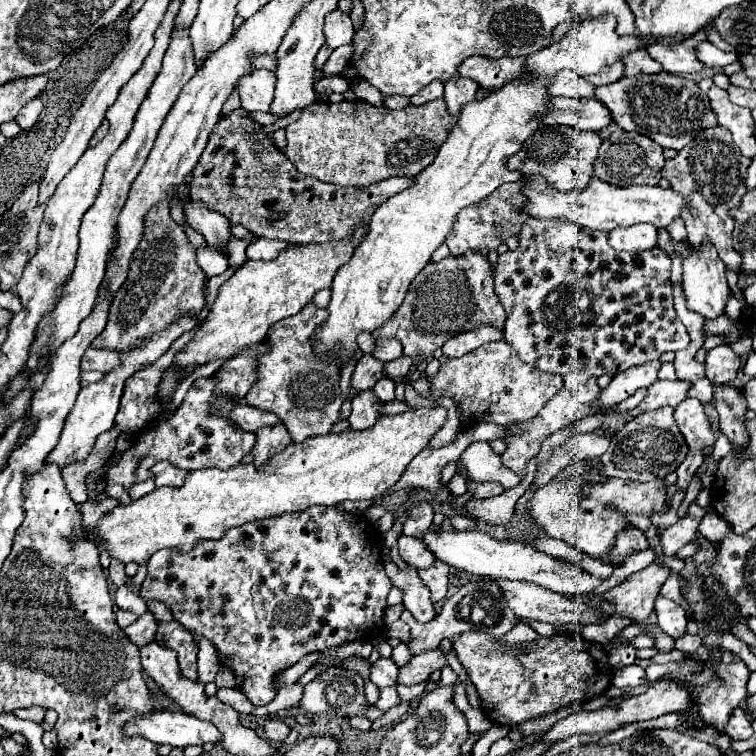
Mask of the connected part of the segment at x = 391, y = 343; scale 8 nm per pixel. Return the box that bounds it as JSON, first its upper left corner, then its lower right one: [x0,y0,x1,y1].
[374,338,402,362]

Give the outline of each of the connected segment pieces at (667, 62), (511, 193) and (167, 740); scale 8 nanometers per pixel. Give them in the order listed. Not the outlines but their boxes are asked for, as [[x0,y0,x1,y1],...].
[[648,32,706,74],[446,182,528,256],[124,710,220,746]]

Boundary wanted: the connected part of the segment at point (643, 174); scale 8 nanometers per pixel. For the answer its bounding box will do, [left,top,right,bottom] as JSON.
[594,128,664,186]

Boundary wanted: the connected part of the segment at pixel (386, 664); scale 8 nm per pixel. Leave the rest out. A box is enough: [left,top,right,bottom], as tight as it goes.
[370,658,398,688]

